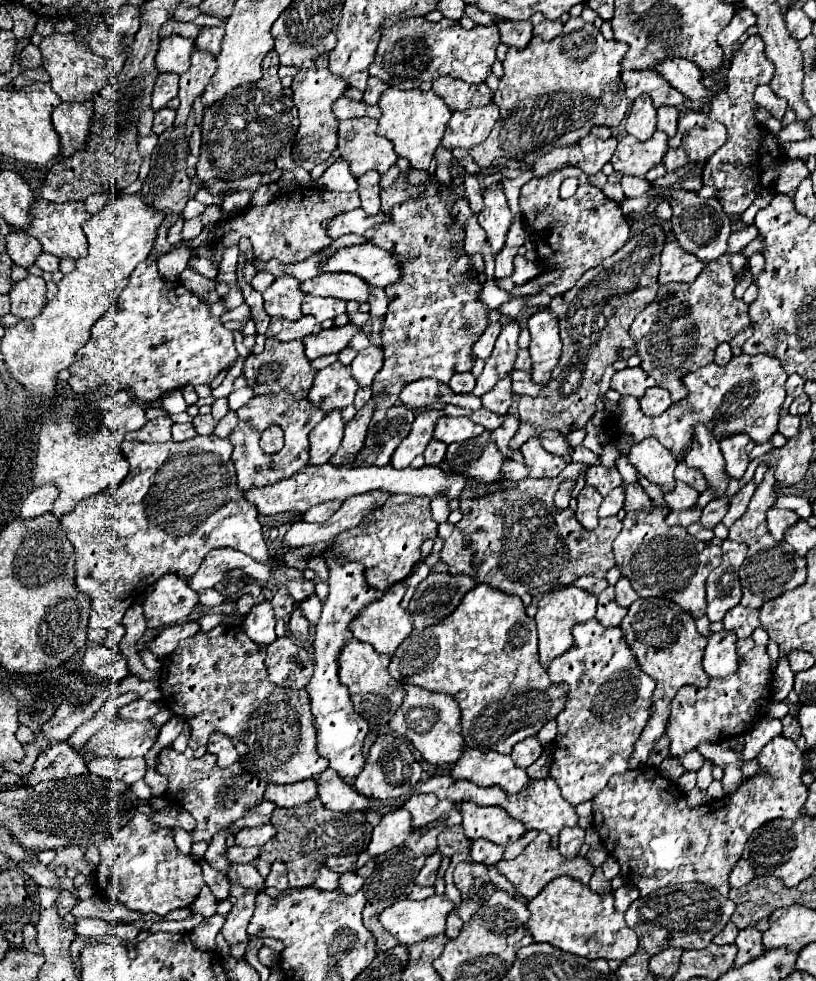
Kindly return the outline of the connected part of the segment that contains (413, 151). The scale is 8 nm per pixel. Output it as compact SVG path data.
M389 88L383 92L379 108L381 108L381 118L377 134L391 140L397 156L407 158L415 170L427 170L433 160L435 148L441 144L445 126L451 118L451 110L443 104L439 96L435 96L433 90L421 92L419 88L417 90Z

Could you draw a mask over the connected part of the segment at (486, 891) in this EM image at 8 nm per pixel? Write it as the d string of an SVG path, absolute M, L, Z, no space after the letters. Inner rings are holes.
M459 862L453 870L453 882L461 892L459 916L467 922L477 908L497 890L497 886L489 880L489 870L479 862Z

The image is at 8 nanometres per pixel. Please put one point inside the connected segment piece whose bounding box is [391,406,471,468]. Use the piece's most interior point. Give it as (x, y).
(422, 432)

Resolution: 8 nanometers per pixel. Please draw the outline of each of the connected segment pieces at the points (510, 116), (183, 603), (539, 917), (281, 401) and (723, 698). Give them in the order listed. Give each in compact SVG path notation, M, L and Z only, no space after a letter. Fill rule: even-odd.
M569 18L569 20L565 22L565 26L563 26L563 32L561 32L555 40L551 40L551 42L545 42L545 40L541 40L541 38L535 36L535 38L529 42L529 46L527 46L525 50L509 48L507 58L503 60L505 74L503 74L503 78L499 80L499 88L497 88L497 92L495 92L495 96L493 96L493 102L495 102L495 104L499 106L499 110L501 110L497 128L491 130L491 134L487 136L487 140L485 140L483 144L479 144L479 146L475 146L475 148L471 148L471 150L459 150L459 148L453 150L453 158L455 158L455 160L461 160L463 156L471 156L479 168L491 166L491 162L493 162L495 158L499 158L499 156L503 156L503 158L515 158L515 160L523 160L523 162L531 164L537 156L543 156L543 154L547 154L547 152L553 150L553 148L573 144L575 140L587 136L589 130L591 130L591 126L619 126L619 122L625 118L625 112L627 112L627 108L629 108L629 100L627 100L627 96L625 96L625 88L623 88L623 82L621 82L621 66L619 66L619 62L621 62L621 58L623 58L625 52L627 52L627 44L617 42L617 40L605 40L603 34L601 34L601 30L599 30L595 24L587 24L587 22L583 22L581 18Z
M175 572L161 576L153 584L153 592L145 598L145 618L147 628L157 630L167 624L173 624L193 610L197 604L197 592L191 590L185 580L179 580Z
M567 876L549 882L533 900L527 904L531 918L527 928L535 942L547 942L559 950L583 956L583 958L605 958L623 962L637 950L637 934L625 924L623 914L613 908L613 894L595 894L589 886Z
M279 392L271 398L257 396L251 398L245 406L237 410L239 424L233 430L231 444L233 444L233 464L237 468L237 484L241 490L249 490L255 486L267 486L277 484L295 472L299 472L303 466L307 466L309 460L309 432L311 428L325 416L319 408L315 408L309 400L293 400L289 392ZM269 424L279 424L285 432L285 446L277 454L265 454L259 446L261 432Z
M755 646L739 658L739 668L735 674L721 680L711 680L707 688L683 686L671 700L671 714L665 730L671 740L671 756L683 756L685 752L695 750L701 742L721 742L733 734L749 732L767 712L767 704L771 702L769 664L771 660L767 648Z

